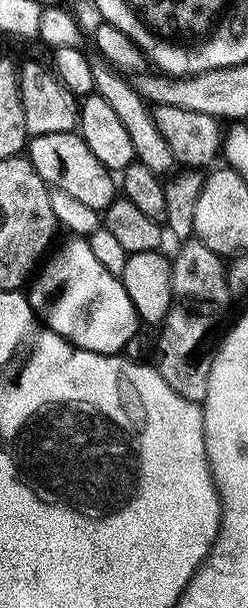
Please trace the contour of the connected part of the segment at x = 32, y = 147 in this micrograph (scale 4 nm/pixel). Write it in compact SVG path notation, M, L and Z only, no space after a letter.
M76 133L31 138L26 149L26 159L46 186L65 193L70 199L78 199L82 207L103 211L117 200L117 178L106 166L98 163L98 159L94 159L93 152L86 147L83 137Z

